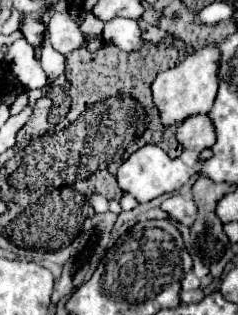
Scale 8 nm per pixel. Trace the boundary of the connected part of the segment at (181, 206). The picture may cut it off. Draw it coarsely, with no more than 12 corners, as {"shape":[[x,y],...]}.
{"shape":[[172,195],[160,205],[178,223],[190,227],[196,205],[190,197]]}

